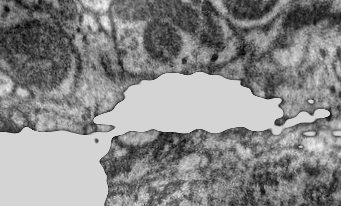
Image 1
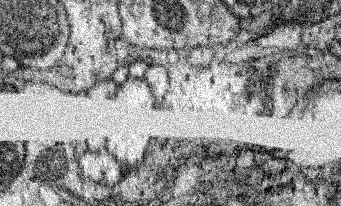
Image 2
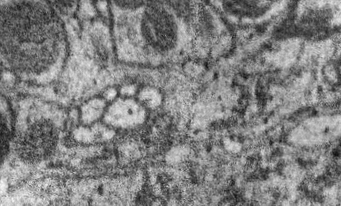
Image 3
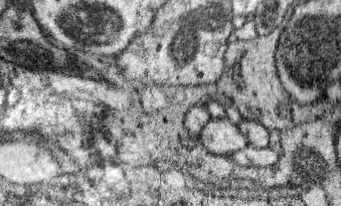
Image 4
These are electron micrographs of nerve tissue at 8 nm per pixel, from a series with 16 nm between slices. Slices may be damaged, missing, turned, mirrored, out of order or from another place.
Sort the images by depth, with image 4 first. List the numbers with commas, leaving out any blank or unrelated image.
4, 2, 3, 1

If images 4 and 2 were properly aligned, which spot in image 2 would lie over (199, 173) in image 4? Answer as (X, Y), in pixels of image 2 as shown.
(153, 190)

